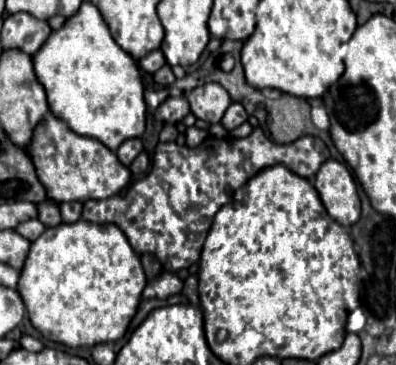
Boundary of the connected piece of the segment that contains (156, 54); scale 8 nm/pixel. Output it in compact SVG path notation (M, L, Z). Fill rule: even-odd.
M155 49L155 51L151 51L149 55L145 55L139 63L141 63L143 71L147 71L147 73L155 73L161 65L165 65L165 57L163 57L163 53L161 53L159 49Z

